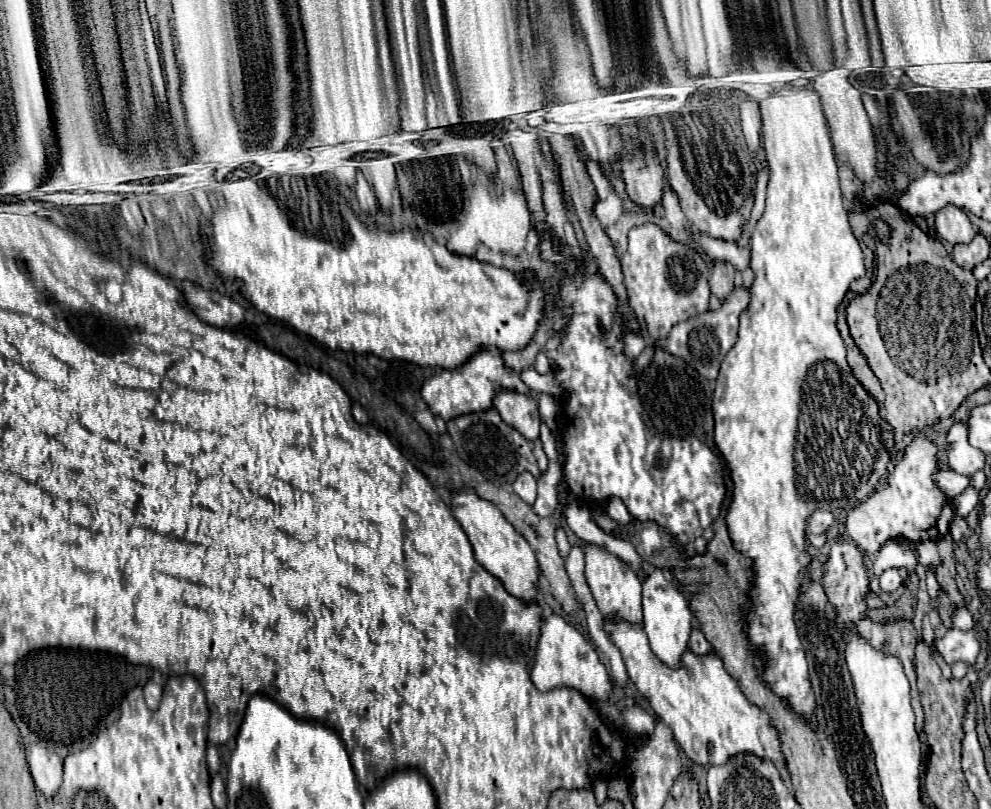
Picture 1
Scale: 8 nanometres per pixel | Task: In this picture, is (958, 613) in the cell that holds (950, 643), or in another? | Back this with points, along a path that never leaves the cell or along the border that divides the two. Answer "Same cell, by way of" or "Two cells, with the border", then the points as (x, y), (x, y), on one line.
Two cells, with the border (952, 627), (958, 628), (963, 632), (968, 632), (969, 630), (977, 628)

